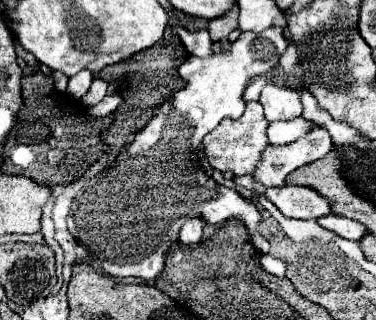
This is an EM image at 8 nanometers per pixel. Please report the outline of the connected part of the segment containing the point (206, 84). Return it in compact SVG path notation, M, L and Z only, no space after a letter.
M271 26L259 34L255 32L241 32L241 36L221 52L215 52L207 58L189 56L179 66L179 76L185 80L185 86L173 94L173 100L163 102L149 124L137 134L133 144L117 156L115 164L111 164L103 176L97 176L83 192L77 194L73 200L73 214L71 214L71 234L75 240L99 262L111 262L111 266L103 266L111 276L127 278L135 276L141 280L155 280L165 262L165 254L169 252L171 244L177 240L179 228L191 216L201 216L209 224L221 224L221 220L241 220L249 228L251 240L255 246L267 248L267 240L257 234L257 224L261 214L253 202L249 202L237 190L213 182L209 176L203 174L199 162L199 146L207 132L211 132L223 118L237 118L243 114L245 98L243 92L247 84L267 70L275 70L275 62L279 62L281 54L285 52L285 36L281 26Z

